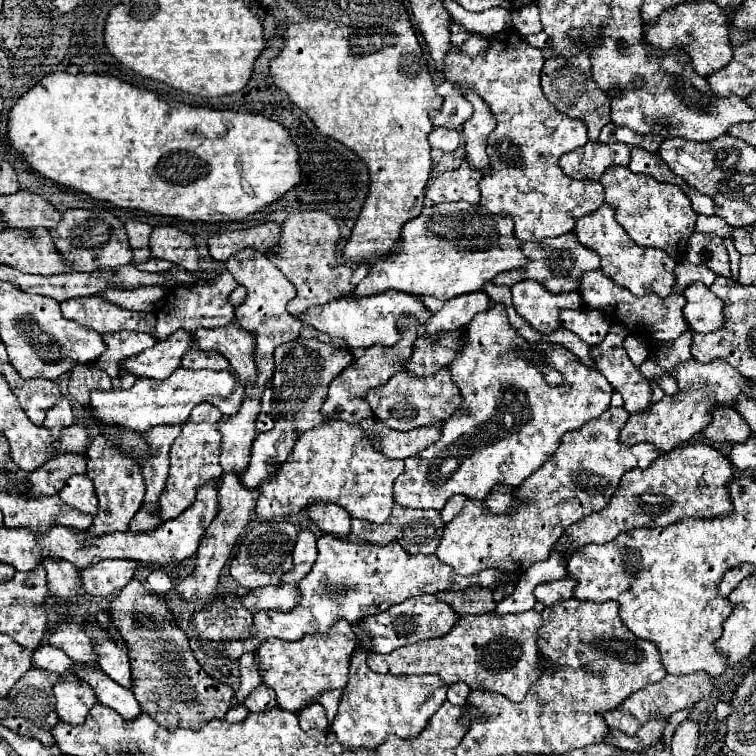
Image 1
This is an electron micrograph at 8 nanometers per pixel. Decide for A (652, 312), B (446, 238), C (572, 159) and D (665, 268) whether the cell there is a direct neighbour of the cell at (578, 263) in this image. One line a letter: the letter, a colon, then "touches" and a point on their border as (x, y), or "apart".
A: touches (583, 275)
B: touches (516, 268)
C: apart
D: touches (588, 248)

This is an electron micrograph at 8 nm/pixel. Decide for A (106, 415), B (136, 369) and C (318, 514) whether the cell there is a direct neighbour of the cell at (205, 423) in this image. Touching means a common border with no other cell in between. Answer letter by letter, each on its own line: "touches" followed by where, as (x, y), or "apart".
A: touches (190, 412)
B: apart
C: apart

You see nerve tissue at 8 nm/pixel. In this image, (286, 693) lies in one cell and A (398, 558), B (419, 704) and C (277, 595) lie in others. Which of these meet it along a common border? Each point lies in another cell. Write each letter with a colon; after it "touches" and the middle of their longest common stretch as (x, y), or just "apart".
A: touches (309, 633)
B: touches (348, 669)
C: apart

